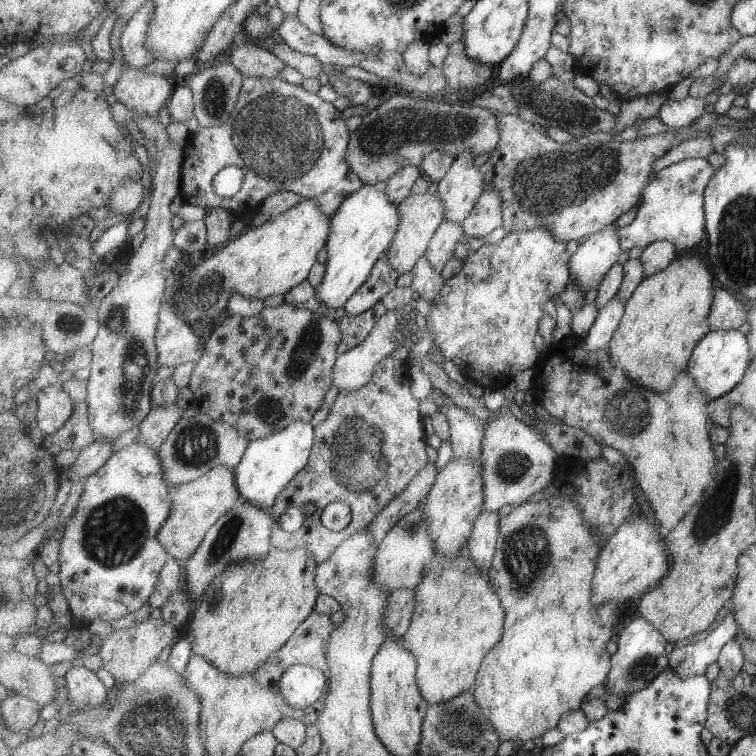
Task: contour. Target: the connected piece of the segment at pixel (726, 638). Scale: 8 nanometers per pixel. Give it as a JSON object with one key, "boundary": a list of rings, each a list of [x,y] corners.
{"boundary":[[[731,610],[705,639],[673,649],[669,654],[669,670],[676,671],[681,678],[704,675],[711,664],[718,662],[725,645],[737,640],[739,632]]]}

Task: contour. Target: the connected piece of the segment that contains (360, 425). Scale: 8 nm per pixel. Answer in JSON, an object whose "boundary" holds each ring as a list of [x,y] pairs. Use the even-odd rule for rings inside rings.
{"boundary":[[[393,357],[384,358],[376,368],[369,384],[352,393],[345,391],[338,393],[325,421],[315,427],[316,441],[309,464],[285,487],[271,513],[278,522],[289,506],[299,508],[305,504],[312,504],[316,510],[305,518],[303,525],[293,533],[283,531],[281,526],[276,524],[272,532],[273,549],[286,551],[303,547],[316,558],[319,565],[323,564],[333,556],[333,552],[340,544],[354,534],[367,530],[378,515],[388,508],[389,503],[395,501],[412,484],[417,474],[428,465],[424,416],[419,412],[421,402],[416,399],[412,391],[410,367],[408,359],[400,361]],[[335,501],[348,504],[352,508],[353,515],[351,524],[338,532],[325,528],[322,523],[323,510]]]}

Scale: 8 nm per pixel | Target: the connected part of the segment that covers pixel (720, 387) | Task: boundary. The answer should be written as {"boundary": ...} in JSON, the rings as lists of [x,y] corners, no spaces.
{"boundary":[[[738,329],[710,331],[693,351],[688,364],[688,373],[696,380],[697,386],[715,400],[730,393],[748,372],[751,364],[750,344],[746,334]]]}

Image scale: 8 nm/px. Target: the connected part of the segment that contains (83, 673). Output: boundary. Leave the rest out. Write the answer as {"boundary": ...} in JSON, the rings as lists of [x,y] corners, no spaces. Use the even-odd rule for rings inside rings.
{"boundary":[[[71,667],[65,675],[70,702],[77,708],[92,709],[105,705],[109,692],[99,676],[85,667]]]}

